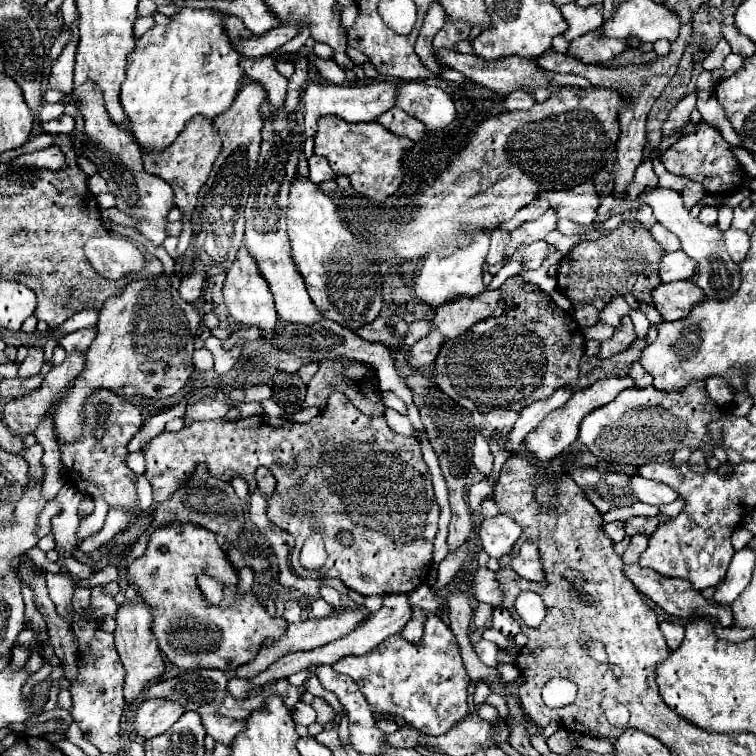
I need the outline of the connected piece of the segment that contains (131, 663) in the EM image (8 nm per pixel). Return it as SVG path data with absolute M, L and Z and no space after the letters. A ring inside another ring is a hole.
M136 595L134 601L126 601L124 605L118 607L116 611L116 631L114 631L114 641L116 649L120 655L120 661L126 669L126 679L124 679L124 699L126 703L134 703L140 695L140 691L150 683L156 681L162 671L164 671L164 659L158 649L158 641L152 633L152 609L148 603L142 601L140 595Z

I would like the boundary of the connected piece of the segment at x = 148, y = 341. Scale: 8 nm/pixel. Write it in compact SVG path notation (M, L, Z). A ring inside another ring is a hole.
M176 277L130 281L122 295L104 303L96 325L96 337L86 353L86 365L52 415L52 431L58 445L68 445L82 437L84 405L98 389L108 389L126 399L134 395L166 399L186 385L194 371L194 337L200 329L202 317L192 303L186 303L180 297L178 287L180 279Z

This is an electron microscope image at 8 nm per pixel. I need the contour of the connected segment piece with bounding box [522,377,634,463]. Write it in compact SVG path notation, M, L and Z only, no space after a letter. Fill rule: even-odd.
M610 377L610 379L602 379L578 393L574 393L560 409L552 411L538 427L536 431L532 431L524 441L522 441L522 451L528 451L528 459L538 463L538 461L550 461L552 457L556 457L560 451L566 451L568 445L572 441L576 441L578 437L578 427L580 427L580 421L584 419L584 415L588 415L588 411L594 411L596 407L602 407L606 403L610 403L622 389L628 389L628 387L634 387L634 381L630 377L622 377L622 379L616 379L616 377Z

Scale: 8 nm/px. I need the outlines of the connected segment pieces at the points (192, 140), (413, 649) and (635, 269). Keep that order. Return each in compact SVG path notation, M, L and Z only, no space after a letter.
M196 115L190 119L190 123L186 125L186 129L176 137L176 141L166 147L164 151L150 151L144 153L144 169L148 169L148 173L158 175L160 179L164 179L168 185L172 185L174 189L174 205L184 213L184 227L180 233L180 243L178 243L178 255L182 255L188 249L190 237L192 237L192 227L190 227L190 211L196 207L196 195L200 191L200 187L206 183L212 165L220 153L222 147L222 137L220 133L214 129L214 119L204 117L204 115Z
M426 613L424 635L420 643L410 643L400 633L396 633L384 639L376 651L370 651L370 655L342 659L332 667L334 671L354 679L374 713L402 717L408 725L416 727L416 731L424 735L444 735L468 713L468 673L462 665L456 637L452 635L450 627L434 613Z
M624 221L618 229L594 241L578 243L558 265L558 291L574 305L574 319L580 327L594 325L600 309L616 295L630 293L646 303L652 303L652 287L660 285L658 263L662 247L648 235L648 229L638 221Z

